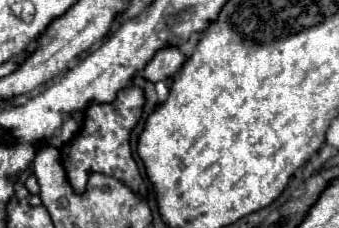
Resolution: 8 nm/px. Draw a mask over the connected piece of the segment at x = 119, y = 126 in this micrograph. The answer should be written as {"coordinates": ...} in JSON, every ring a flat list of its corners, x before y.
{"coordinates":[[129,85,129,87,123,87,111,103,93,103,85,109,83,127,67,145,61,147,63,167,67,171,67,179,75,193,79,195,85,193,87,173,99,171,103,175,115,177,139,197,147,197,147,185,139,173,139,167,131,155,131,145,129,145,131,131,137,127,141,119,143,105,145,105,145,91,137,85]]}

